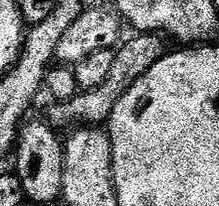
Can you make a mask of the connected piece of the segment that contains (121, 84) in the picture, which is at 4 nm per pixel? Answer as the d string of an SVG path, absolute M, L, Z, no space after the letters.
M133 34L128 40L129 37L116 49L117 57L111 66L111 75L99 86L95 86L95 90L78 91L75 98L52 105L54 108L47 115L47 120L54 129L72 130L82 126L108 125L115 106L119 106L119 98L123 98L123 94L127 94L127 90L131 90L131 86L135 86L135 82L139 82L139 78L143 78L143 74L147 74L147 70L151 70L151 66L155 66L155 62L159 62L167 54L166 41L160 35Z

